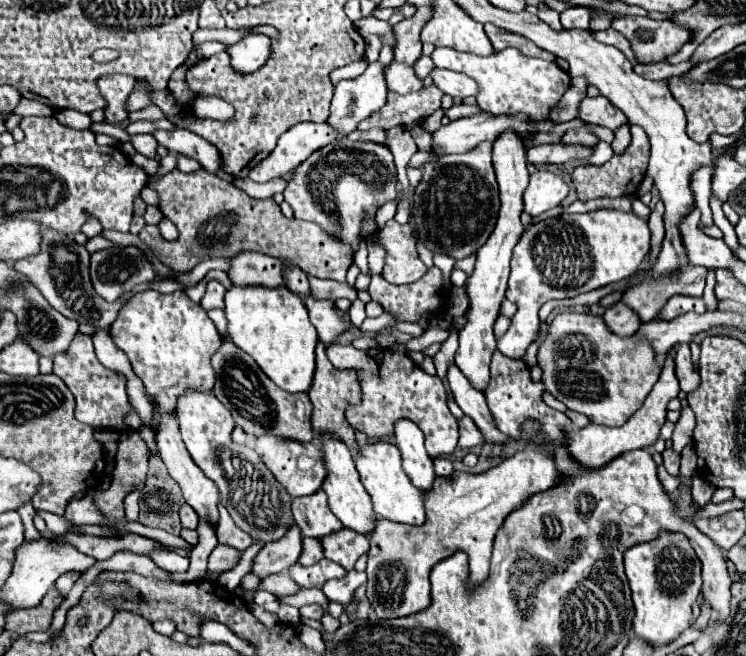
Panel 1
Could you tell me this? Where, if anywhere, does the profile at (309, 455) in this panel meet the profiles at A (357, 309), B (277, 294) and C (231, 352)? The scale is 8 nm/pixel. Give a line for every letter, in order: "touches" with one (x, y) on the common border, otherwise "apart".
A: apart
B: apart
C: touches (285, 438)

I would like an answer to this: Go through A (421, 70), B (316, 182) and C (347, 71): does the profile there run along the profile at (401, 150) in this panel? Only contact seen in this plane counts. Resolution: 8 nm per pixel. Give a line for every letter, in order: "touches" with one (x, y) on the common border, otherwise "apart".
A: apart
B: touches (394, 165)
C: apart

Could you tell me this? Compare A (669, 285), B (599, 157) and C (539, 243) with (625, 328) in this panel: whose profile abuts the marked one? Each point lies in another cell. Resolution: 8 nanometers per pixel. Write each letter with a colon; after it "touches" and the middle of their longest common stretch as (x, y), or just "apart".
A: touches (633, 310)
B: apart
C: apart

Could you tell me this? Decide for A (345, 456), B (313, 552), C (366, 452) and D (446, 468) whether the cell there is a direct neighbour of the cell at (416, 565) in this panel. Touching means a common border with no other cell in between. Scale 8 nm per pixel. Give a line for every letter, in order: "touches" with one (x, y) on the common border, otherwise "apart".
A: touches (375, 527)
B: apart
C: touches (409, 524)
D: touches (446, 477)

